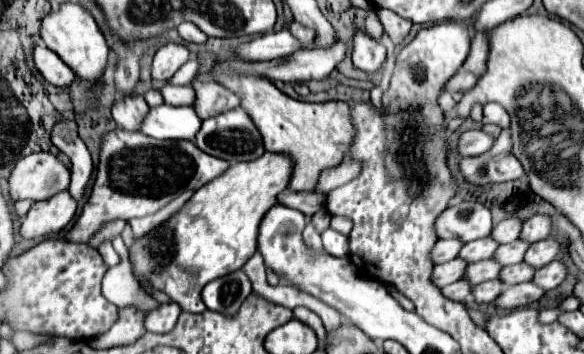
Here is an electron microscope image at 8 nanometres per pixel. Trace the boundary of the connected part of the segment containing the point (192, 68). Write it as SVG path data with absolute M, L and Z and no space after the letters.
M190 59L188 63L184 63L184 65L178 69L178 73L170 79L170 83L174 83L174 85L190 85L192 79L196 77L196 69L198 69L196 59Z

